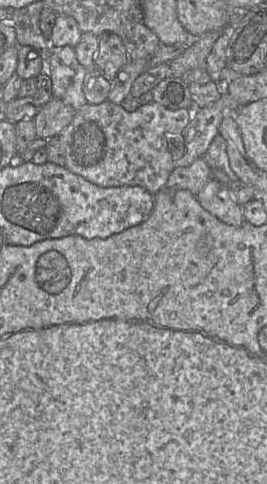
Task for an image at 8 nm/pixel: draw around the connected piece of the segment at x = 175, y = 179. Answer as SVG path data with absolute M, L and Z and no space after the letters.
M200 157L189 166L175 168L169 175L165 187L188 190L196 195L211 178L212 173L208 163Z

